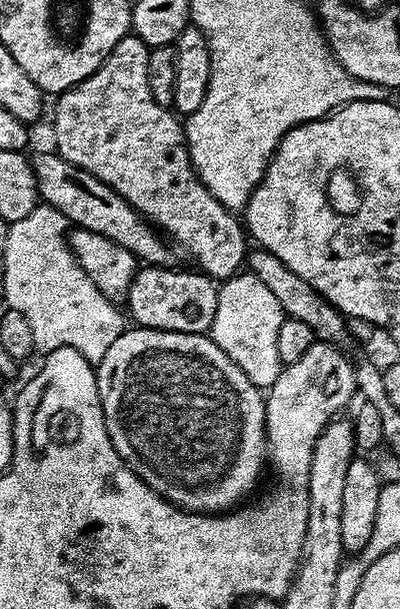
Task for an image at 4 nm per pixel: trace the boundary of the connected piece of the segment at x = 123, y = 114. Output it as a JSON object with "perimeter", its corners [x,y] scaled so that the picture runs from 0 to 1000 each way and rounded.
{"perimeter":[[[338,56],[310,59],[305,69],[275,82],[265,102],[255,102],[255,108],[225,122],[225,128],[148,153],[143,164],[150,166],[130,190],[130,217],[140,222],[135,243],[155,259],[165,259],[165,266],[235,286],[235,292],[265,299],[265,305],[305,319],[305,325],[315,325],[315,332],[343,342],[353,355],[378,363],[413,389],[433,396],[440,392],[490,432],[483,435],[513,453],[558,463],[613,438],[625,412],[615,374],[593,350],[573,348],[565,338],[555,338],[555,332],[545,332],[545,325],[535,325],[535,319],[525,319],[525,312],[515,312],[495,292],[470,251],[460,204],[445,195],[443,186],[385,167],[370,126],[373,84],[370,72],[355,69],[355,62]]]}

